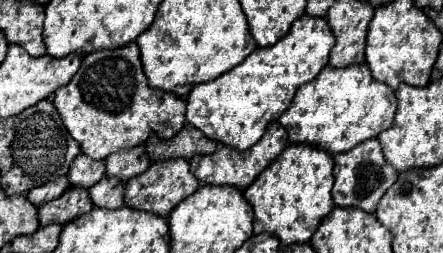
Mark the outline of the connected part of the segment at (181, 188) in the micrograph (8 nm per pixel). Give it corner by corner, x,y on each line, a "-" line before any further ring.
176,158
176,160
166,160
166,162
154,162
148,168
148,172
134,176
132,180
126,182
124,200
126,200
126,206
148,210
158,216
168,216
172,212
172,208
176,208
176,204
180,204
186,196
194,194
198,190
198,186
200,186
200,182
196,180
194,172
190,170
188,160

